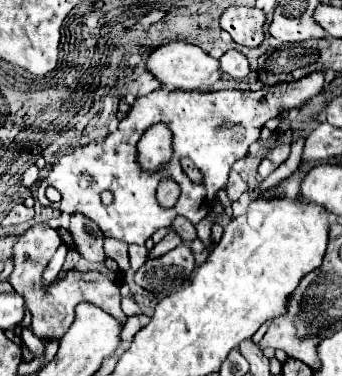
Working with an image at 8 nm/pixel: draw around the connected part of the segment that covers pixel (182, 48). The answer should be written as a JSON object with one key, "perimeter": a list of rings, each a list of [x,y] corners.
{"perimeter":[[[171,41],[167,45],[157,47],[147,59],[147,71],[161,83],[163,89],[181,89],[181,91],[205,93],[221,79],[219,61],[209,57],[197,45],[191,45],[191,43],[185,43],[185,41]]]}

